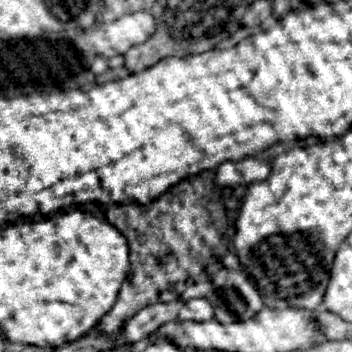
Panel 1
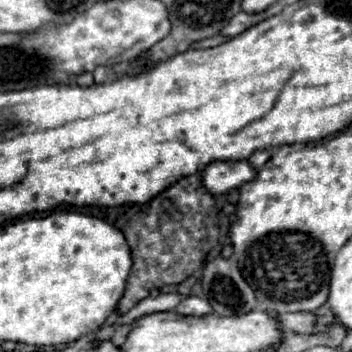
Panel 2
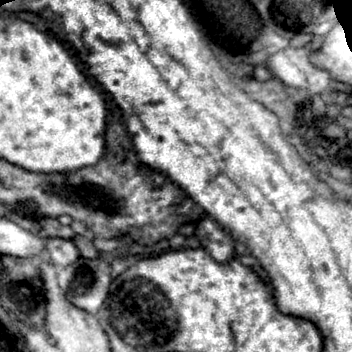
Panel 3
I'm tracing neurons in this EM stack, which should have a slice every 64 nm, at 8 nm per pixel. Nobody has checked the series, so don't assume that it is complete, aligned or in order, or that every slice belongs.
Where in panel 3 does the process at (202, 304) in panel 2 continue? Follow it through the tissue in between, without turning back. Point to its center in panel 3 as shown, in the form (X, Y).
(61, 252)

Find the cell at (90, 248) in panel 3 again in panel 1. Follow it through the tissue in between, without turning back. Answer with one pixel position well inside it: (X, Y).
(197, 291)

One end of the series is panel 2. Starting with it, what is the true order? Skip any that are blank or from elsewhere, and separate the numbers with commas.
2, 1, 3

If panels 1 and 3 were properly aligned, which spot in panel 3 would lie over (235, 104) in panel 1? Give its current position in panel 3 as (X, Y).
(266, 200)

